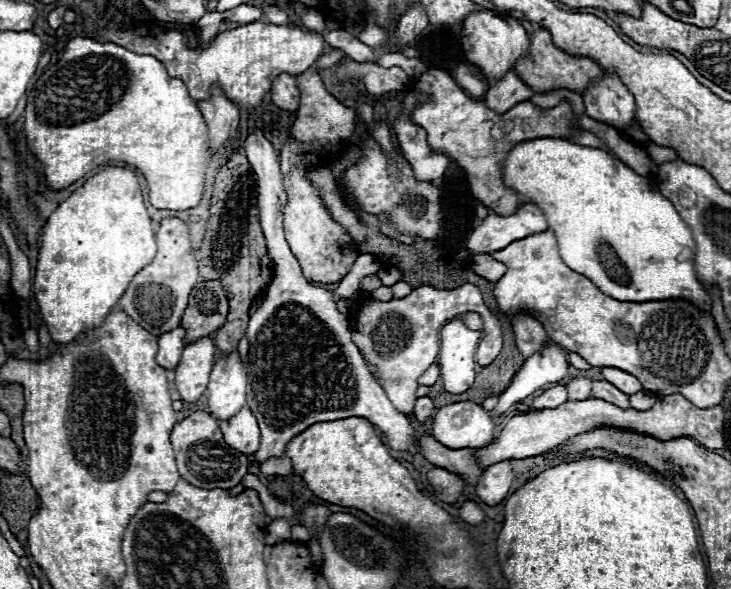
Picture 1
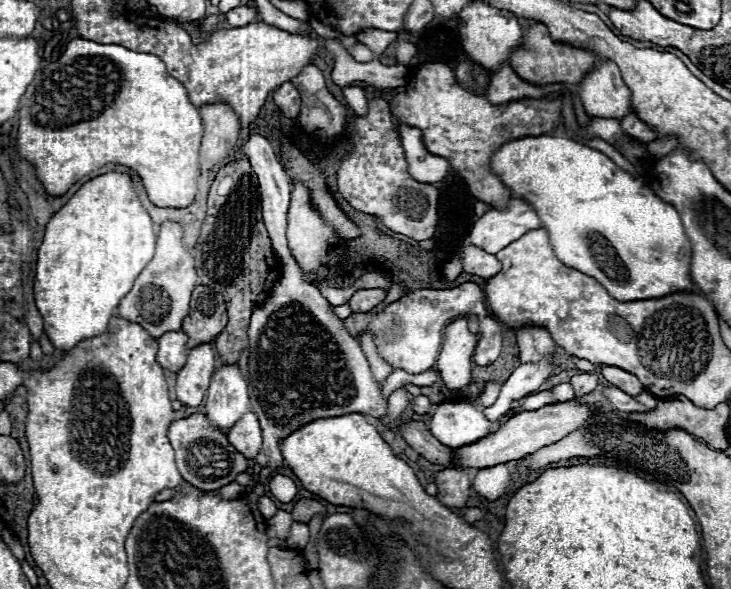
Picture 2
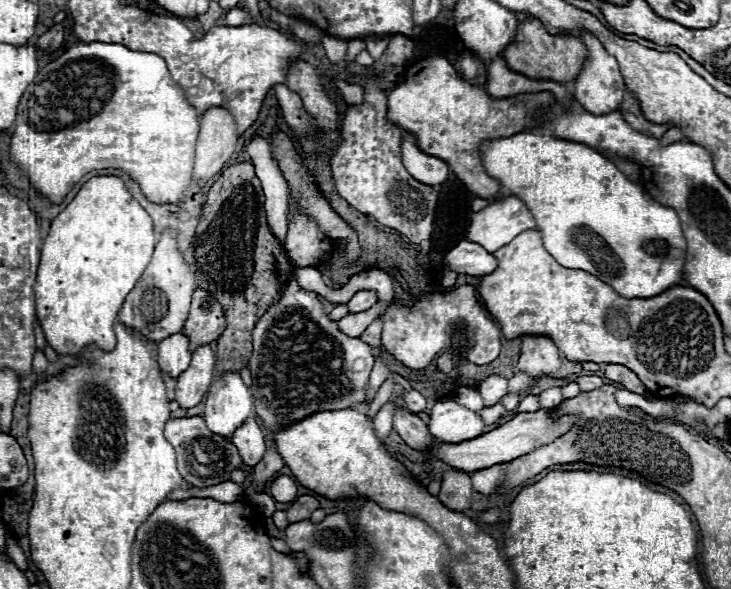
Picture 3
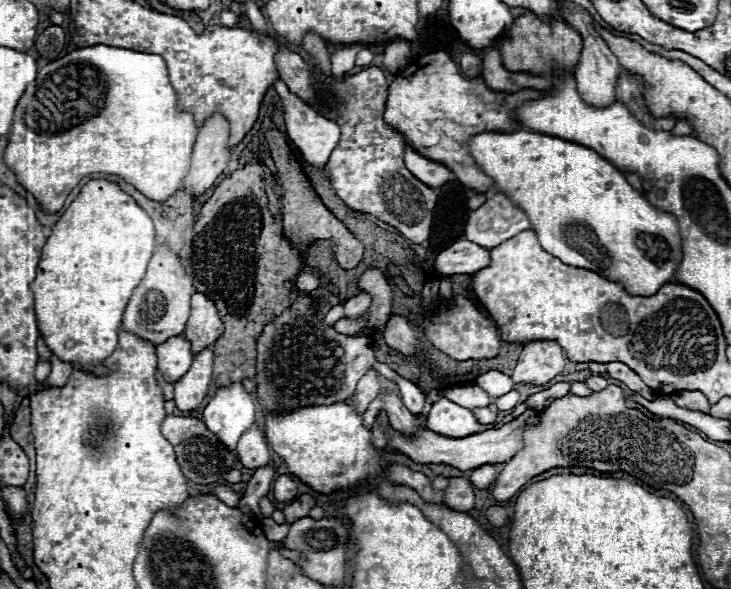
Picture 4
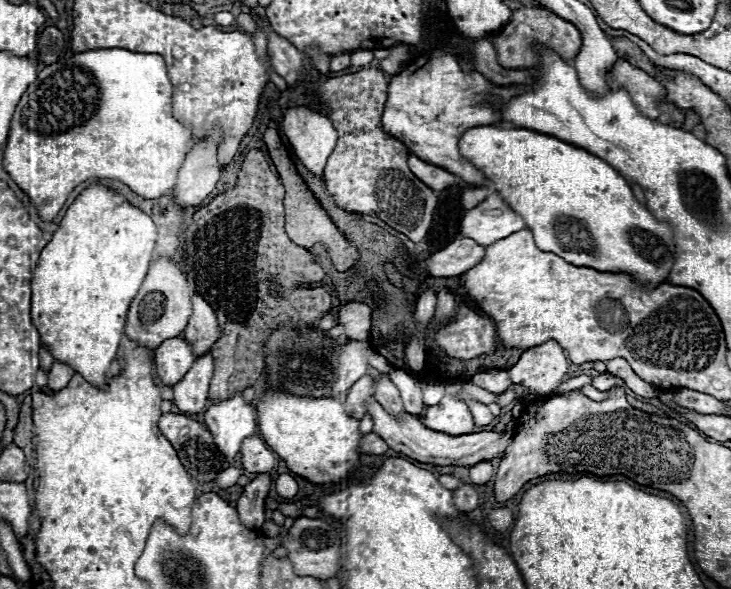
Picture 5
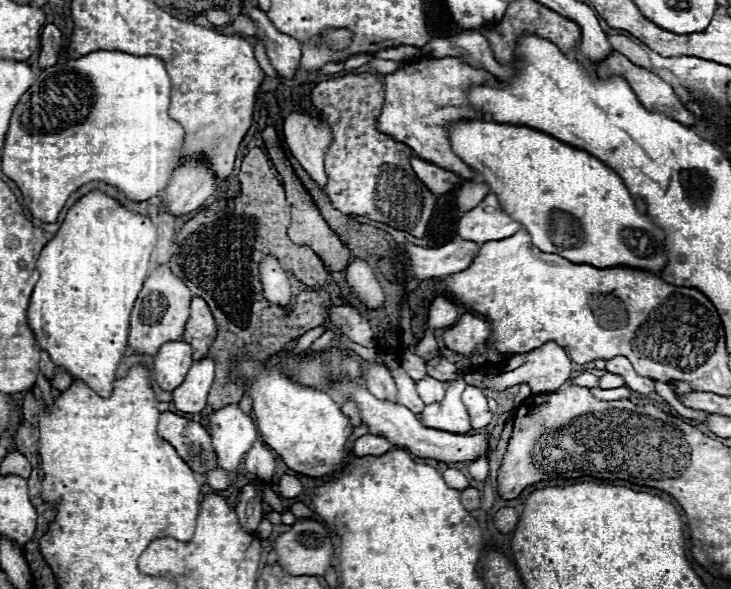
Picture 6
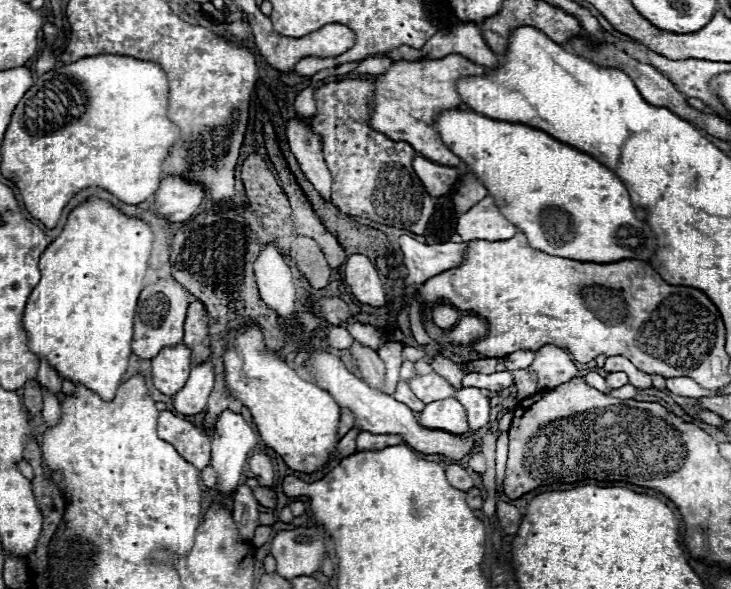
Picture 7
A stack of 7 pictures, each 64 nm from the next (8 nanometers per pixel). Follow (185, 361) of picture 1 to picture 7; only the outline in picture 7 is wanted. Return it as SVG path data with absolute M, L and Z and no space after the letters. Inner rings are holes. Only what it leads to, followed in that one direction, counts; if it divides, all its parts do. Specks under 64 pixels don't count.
M210 362L192 368L186 386L174 396L174 406L186 416L194 416L206 410L208 396L214 386L214 370Z

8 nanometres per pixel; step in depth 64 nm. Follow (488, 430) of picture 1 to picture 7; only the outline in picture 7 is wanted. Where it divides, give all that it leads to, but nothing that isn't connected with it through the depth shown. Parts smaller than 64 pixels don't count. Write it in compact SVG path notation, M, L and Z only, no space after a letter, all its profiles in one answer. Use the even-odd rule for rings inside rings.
M454 398L426 404L420 412L420 424L424 424L424 428L436 428L442 432L452 432L456 436L468 432L466 410Z

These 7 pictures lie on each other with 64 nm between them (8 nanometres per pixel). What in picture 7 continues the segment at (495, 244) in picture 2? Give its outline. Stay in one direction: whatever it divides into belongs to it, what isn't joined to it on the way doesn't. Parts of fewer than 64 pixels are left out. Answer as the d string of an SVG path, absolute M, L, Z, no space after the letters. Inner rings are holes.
M486 196L458 218L456 232L462 236L464 242L468 240L496 242L510 240L518 232L518 228L498 212L494 198Z

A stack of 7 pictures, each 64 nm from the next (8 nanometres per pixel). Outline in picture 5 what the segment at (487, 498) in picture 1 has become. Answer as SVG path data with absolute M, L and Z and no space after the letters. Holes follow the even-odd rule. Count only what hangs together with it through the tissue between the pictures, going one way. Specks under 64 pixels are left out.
M480 462L480 464L470 466L470 478L474 484L486 484L492 474L494 474L494 470L492 470L490 462Z

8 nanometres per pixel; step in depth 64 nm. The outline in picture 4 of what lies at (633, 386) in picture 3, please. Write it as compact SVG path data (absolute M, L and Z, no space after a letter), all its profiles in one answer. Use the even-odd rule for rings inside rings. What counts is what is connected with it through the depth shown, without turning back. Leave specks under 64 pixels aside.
M608 362L608 376L624 382L632 392L644 396L646 400L654 400L654 398L656 398L656 392L652 392L652 388L648 388L648 386L636 376L636 372L632 372L624 362Z

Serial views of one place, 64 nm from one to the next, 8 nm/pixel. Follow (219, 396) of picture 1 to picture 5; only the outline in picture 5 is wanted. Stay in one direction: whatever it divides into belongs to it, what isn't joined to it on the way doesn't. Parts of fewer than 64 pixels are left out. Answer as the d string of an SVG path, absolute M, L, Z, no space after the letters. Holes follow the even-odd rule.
M242 394L212 404L206 414L206 426L214 436L214 444L220 448L224 460L232 464L240 454L242 442L248 436L256 434L256 410L252 404L246 404Z

